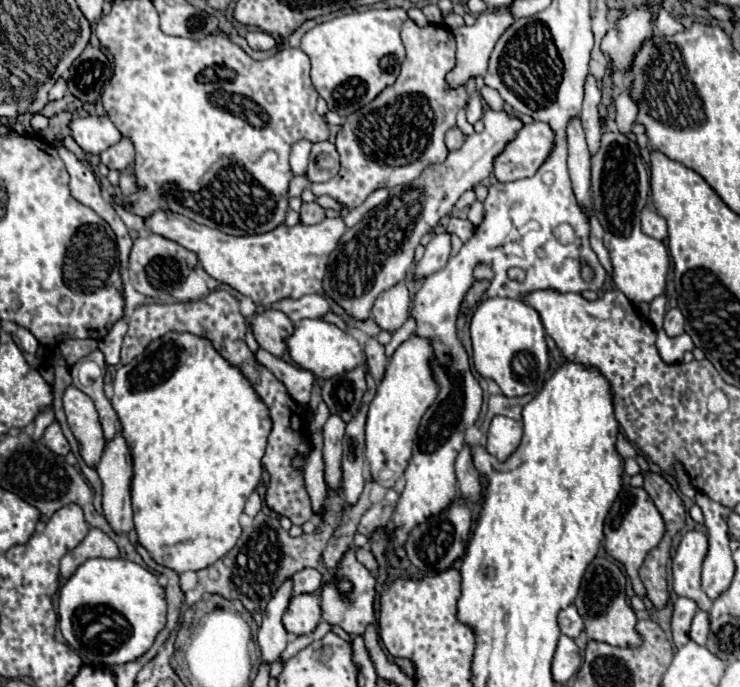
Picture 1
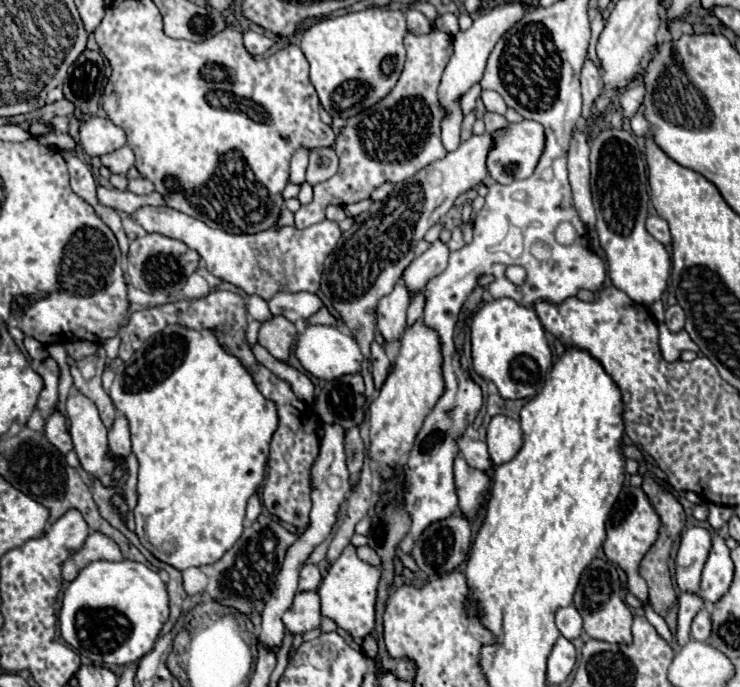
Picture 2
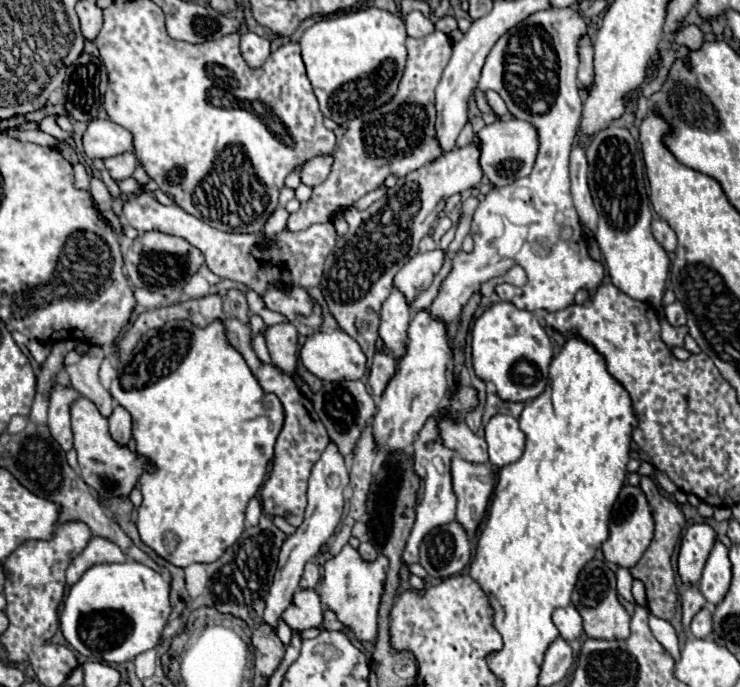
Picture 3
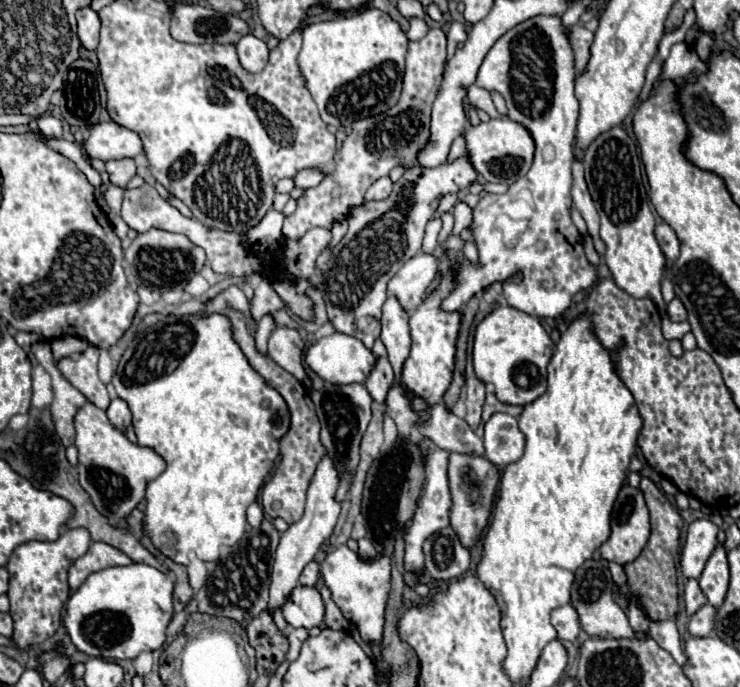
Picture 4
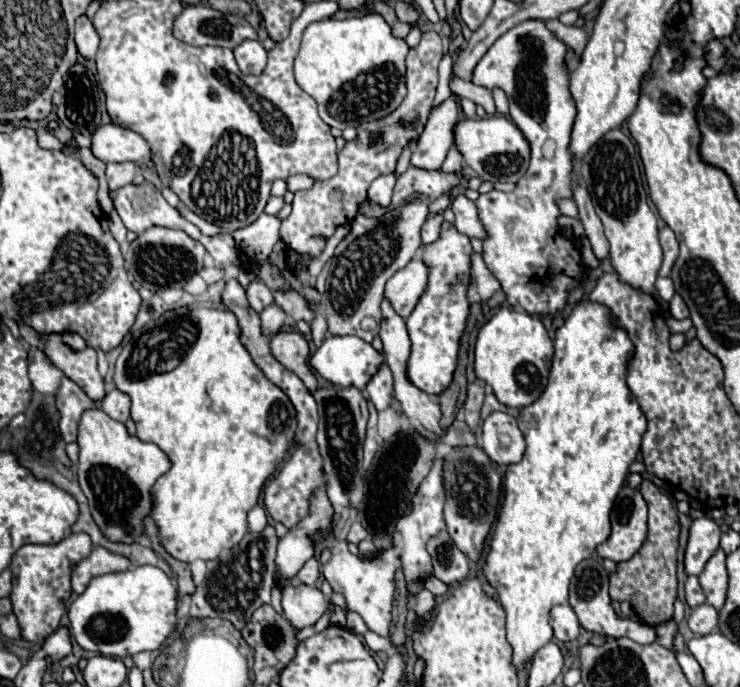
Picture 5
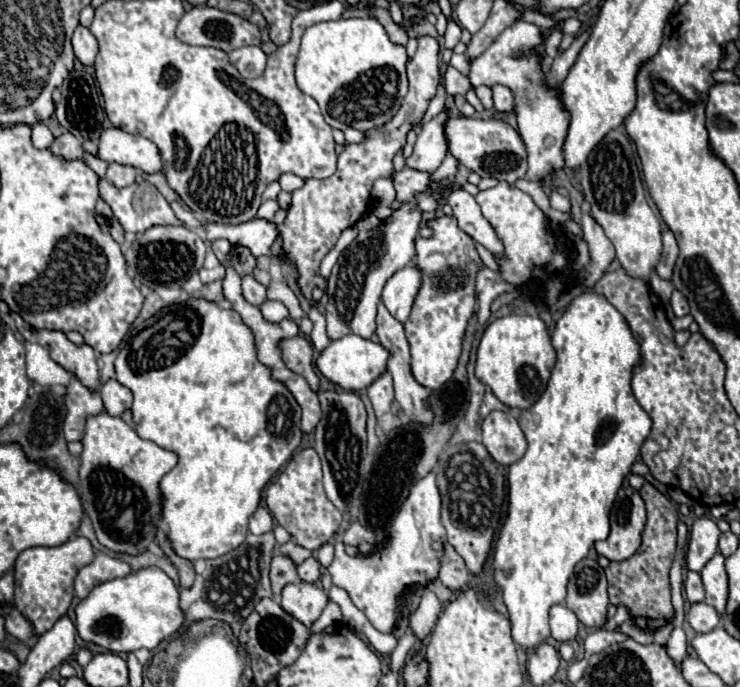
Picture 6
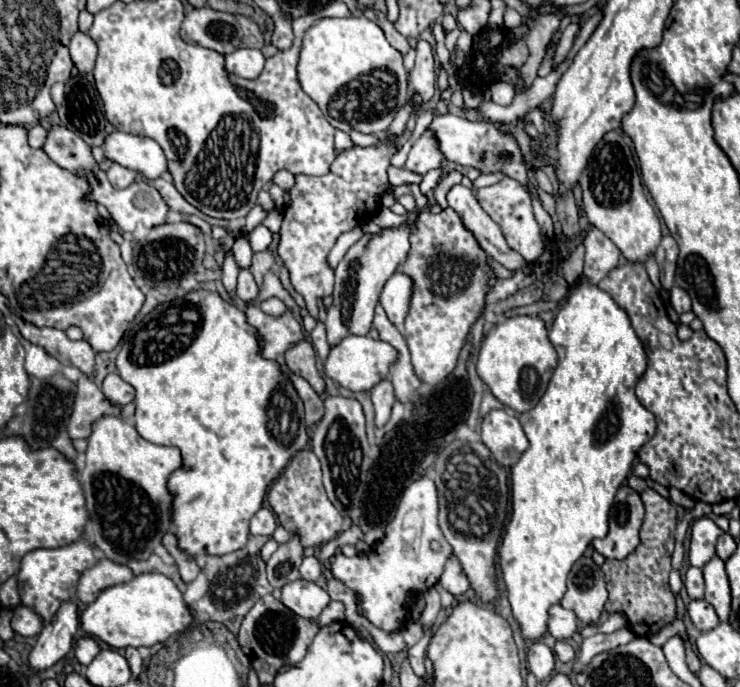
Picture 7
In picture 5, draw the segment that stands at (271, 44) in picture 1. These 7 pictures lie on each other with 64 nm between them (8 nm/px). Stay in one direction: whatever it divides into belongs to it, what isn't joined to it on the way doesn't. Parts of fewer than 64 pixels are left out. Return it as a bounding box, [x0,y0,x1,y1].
[234,40,266,74]

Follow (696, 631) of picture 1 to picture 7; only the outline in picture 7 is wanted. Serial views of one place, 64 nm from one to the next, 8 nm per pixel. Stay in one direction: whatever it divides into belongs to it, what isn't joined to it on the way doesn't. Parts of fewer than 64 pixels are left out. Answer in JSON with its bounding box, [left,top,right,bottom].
[688,600,720,632]

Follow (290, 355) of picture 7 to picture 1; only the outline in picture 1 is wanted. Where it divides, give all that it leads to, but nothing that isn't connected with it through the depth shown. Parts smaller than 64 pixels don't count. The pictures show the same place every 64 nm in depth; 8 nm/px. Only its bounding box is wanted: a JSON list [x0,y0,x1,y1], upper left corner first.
[248,308,292,356]

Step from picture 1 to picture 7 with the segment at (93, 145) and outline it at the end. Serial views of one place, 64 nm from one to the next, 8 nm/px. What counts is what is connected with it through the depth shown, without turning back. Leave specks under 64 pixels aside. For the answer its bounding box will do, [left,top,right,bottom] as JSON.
[102,130,168,180]

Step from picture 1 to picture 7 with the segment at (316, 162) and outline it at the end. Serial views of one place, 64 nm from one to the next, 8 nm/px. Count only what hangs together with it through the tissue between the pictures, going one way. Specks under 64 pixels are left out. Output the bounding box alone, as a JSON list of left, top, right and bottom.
[272,170,296,190]

